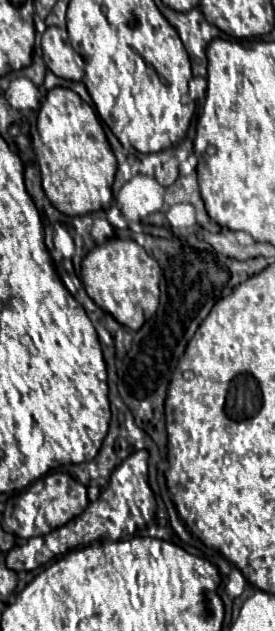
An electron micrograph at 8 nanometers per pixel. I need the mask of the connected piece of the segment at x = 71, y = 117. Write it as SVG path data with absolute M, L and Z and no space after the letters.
M54 88L38 111L40 147L35 148L42 186L50 202L68 216L82 216L112 206L116 156L106 140L98 114L70 88Z

